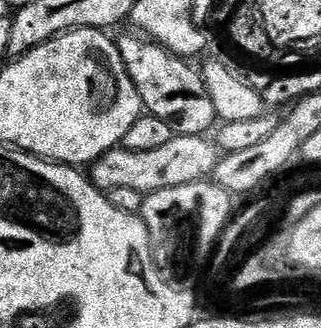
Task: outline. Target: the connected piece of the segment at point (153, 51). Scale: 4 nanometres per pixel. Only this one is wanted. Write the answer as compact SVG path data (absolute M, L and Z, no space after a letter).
M122 35L117 36L116 42L120 57L126 66L128 77L132 77L132 81L140 93L143 108L149 114L160 117L160 121L164 121L176 133L194 133L199 129L206 129L202 127L212 126L211 128L213 128L216 123L216 116L212 105L212 97L208 97L206 82L202 80L199 68L197 66L195 68L190 67L194 65L179 56L171 55L165 47L156 42L147 41L142 37L137 38L133 39L130 35Z

